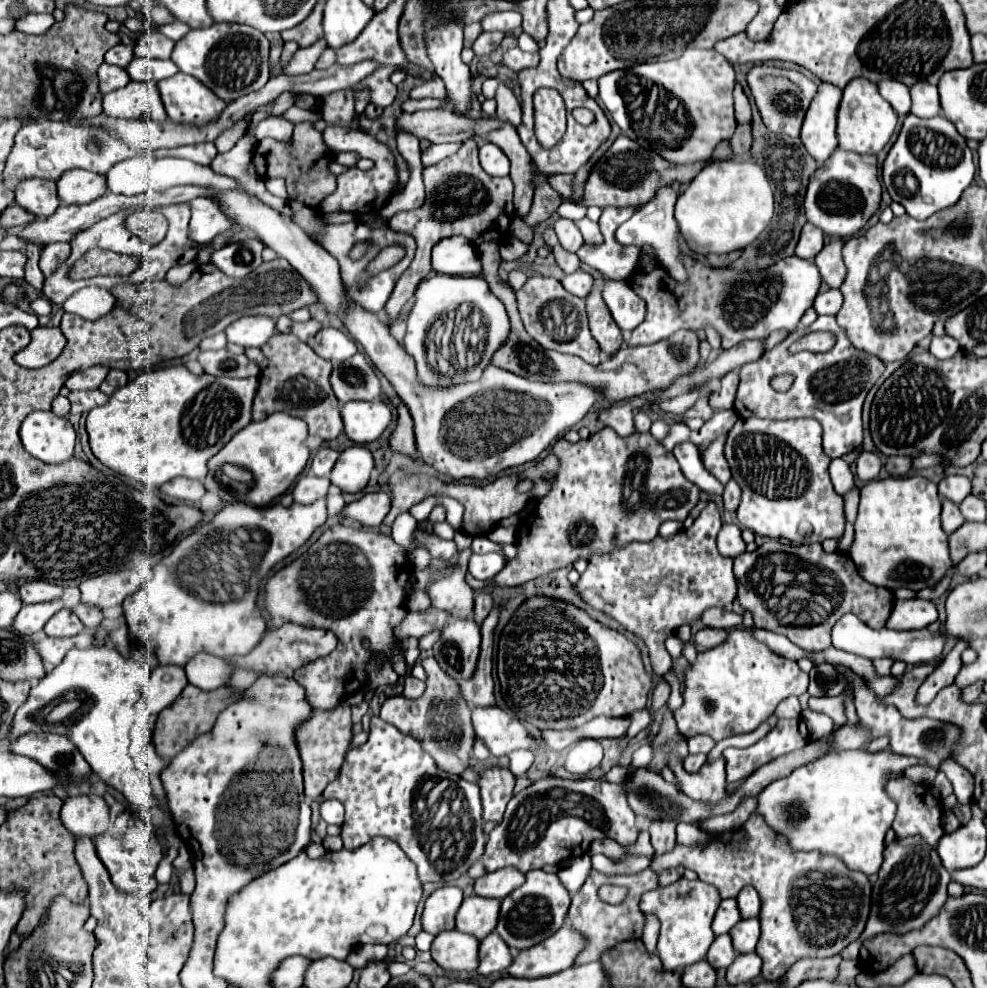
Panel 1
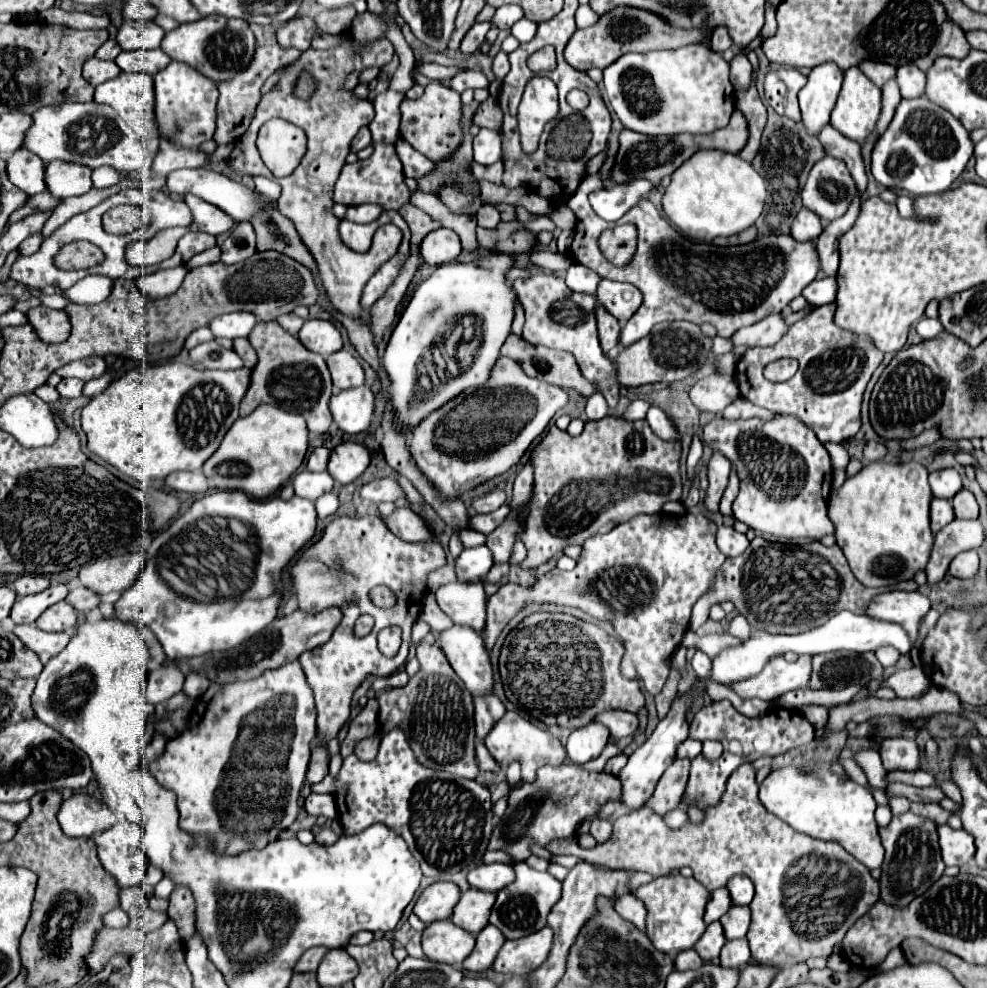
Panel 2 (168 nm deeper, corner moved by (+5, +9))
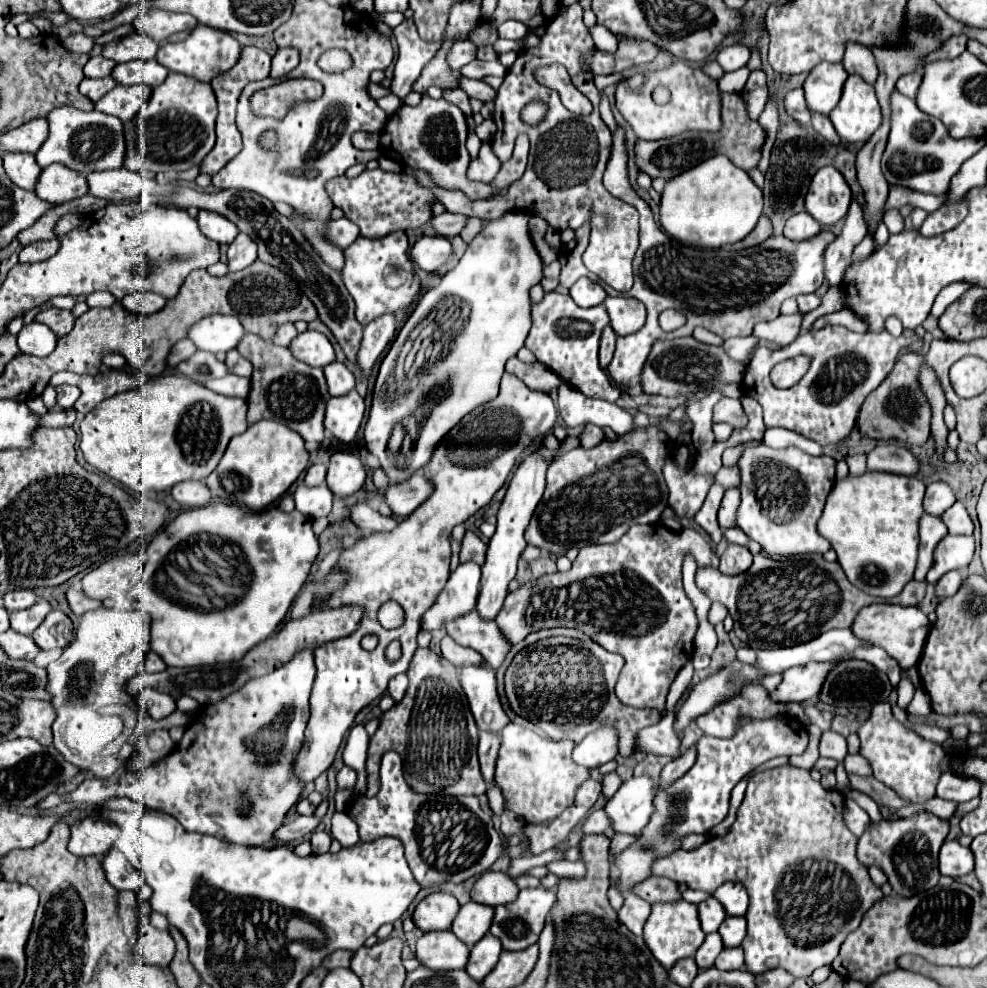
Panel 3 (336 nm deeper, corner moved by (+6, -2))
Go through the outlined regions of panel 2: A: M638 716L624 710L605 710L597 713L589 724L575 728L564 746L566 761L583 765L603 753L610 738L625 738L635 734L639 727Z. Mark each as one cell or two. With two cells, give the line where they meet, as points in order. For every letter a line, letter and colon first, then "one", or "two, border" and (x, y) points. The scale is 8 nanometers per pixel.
A: two, border (591, 722), (601, 722), (608, 729), (611, 737)

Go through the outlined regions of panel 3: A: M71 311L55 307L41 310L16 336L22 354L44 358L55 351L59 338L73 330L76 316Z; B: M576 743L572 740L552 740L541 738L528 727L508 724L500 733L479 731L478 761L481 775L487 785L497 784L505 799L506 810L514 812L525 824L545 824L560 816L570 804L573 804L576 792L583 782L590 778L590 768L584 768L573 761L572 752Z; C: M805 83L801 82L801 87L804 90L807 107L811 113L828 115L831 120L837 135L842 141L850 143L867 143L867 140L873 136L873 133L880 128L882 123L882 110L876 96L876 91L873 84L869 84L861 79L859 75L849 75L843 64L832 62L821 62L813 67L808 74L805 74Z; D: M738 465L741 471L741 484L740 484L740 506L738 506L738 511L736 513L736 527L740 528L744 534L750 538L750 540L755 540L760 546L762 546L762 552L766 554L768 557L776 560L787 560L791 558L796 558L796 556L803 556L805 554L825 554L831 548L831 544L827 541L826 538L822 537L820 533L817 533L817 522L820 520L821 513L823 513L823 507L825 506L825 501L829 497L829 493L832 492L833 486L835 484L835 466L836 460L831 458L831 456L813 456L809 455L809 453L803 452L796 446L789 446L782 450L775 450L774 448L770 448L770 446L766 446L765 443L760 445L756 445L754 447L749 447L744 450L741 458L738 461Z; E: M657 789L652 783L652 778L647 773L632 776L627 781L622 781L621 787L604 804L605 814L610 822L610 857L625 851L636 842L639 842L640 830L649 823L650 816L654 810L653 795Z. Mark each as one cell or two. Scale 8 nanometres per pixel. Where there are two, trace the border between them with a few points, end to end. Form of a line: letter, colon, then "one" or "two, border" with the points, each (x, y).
A: two, border (35, 321), (45, 324), (58, 338)
B: two, border (500, 733), (500, 742), (493, 772), (494, 782)
C: two, border (849, 75), (844, 81), (838, 101), (827, 114)
D: one
E: two, border (611, 834), (619, 832), (638, 837)

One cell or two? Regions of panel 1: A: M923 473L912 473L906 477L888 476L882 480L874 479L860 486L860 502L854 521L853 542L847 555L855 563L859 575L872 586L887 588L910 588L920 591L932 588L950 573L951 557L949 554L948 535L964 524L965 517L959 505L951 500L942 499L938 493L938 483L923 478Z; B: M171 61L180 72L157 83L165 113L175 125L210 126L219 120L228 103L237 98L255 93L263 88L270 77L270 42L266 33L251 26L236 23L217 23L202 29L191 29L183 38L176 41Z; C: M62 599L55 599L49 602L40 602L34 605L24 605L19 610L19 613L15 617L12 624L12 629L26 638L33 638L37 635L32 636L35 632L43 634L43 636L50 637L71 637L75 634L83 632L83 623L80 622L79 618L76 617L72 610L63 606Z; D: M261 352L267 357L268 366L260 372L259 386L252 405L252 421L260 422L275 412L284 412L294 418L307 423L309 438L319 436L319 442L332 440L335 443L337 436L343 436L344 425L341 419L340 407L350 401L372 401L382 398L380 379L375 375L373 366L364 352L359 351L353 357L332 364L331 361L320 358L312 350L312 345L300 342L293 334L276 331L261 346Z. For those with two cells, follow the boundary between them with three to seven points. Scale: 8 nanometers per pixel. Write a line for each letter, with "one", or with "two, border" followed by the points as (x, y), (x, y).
A: two, border (942, 499), (939, 518), (940, 525), (947, 535)
B: two, border (180, 71), (196, 77), (227, 103)
C: two, border (64, 607), (59, 609), (44, 624), (42, 633)
D: two, border (333, 364), (331, 366), (329, 382), (336, 399), (341, 404)

